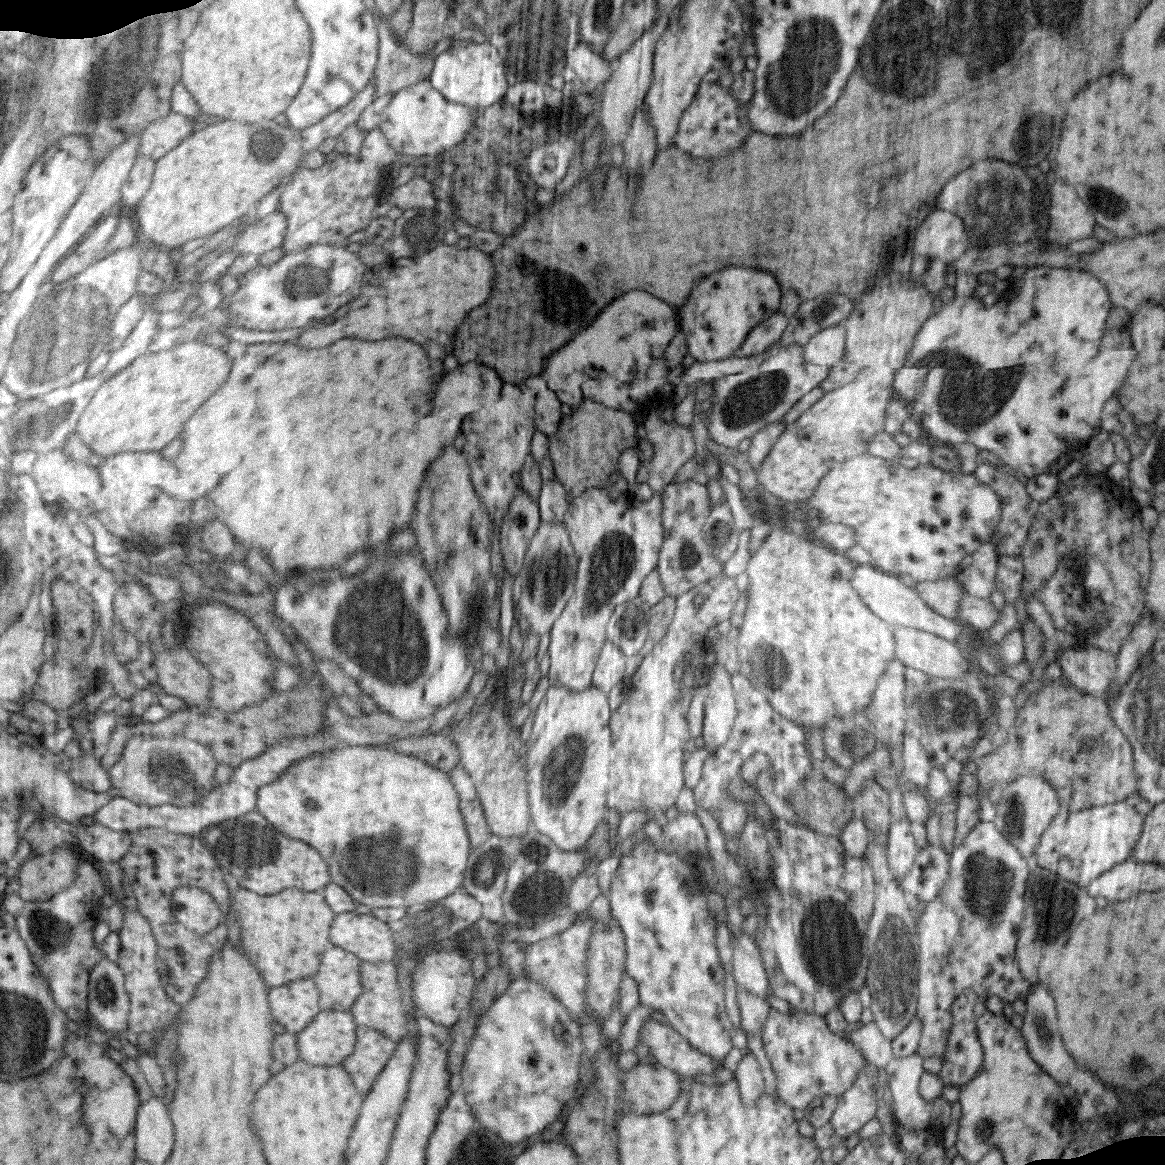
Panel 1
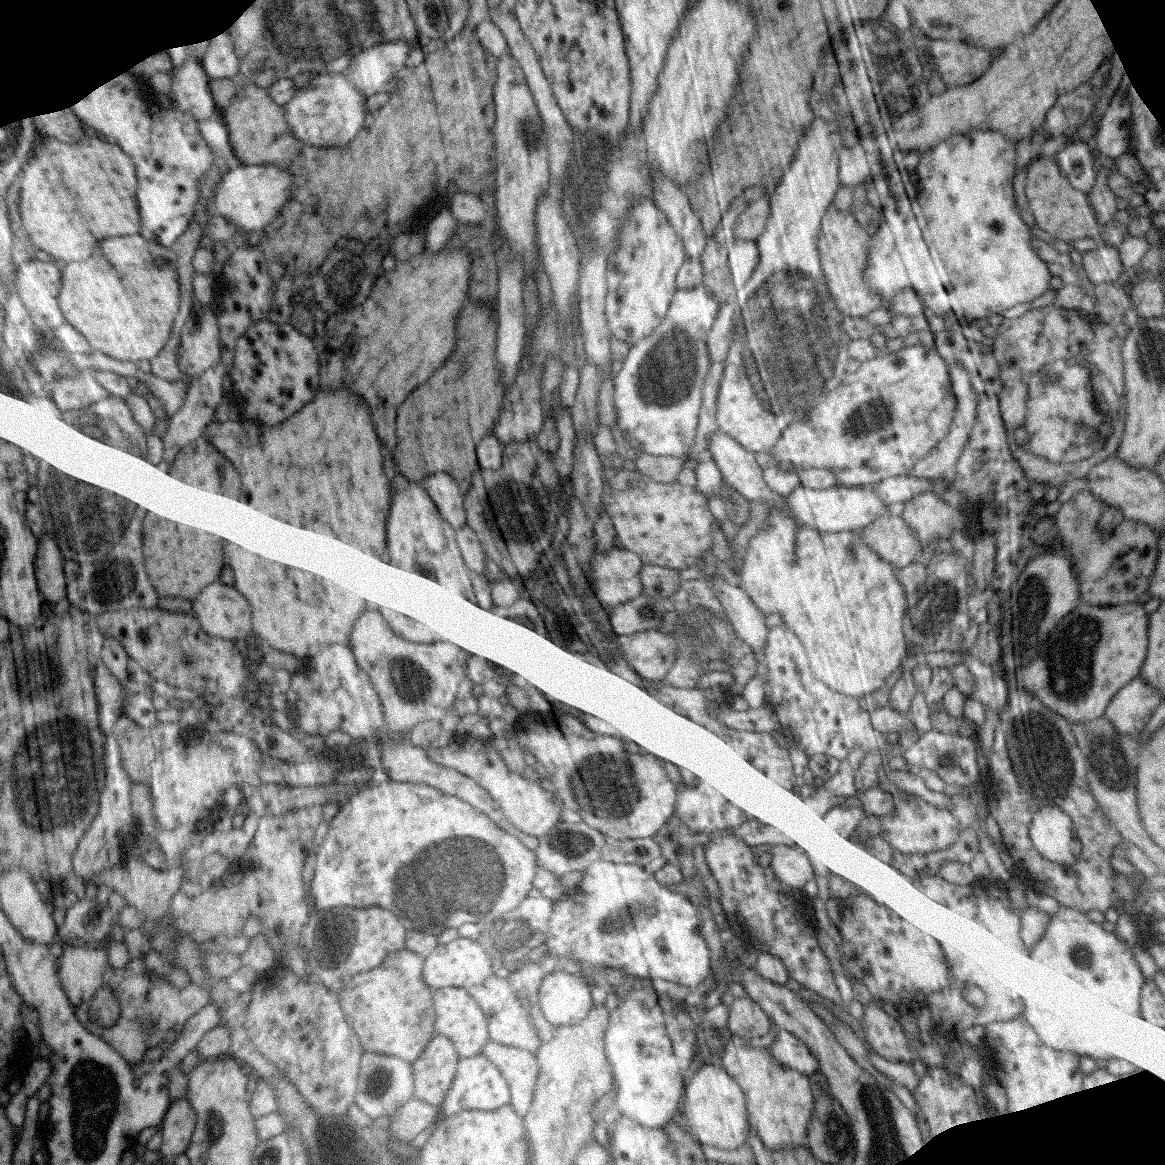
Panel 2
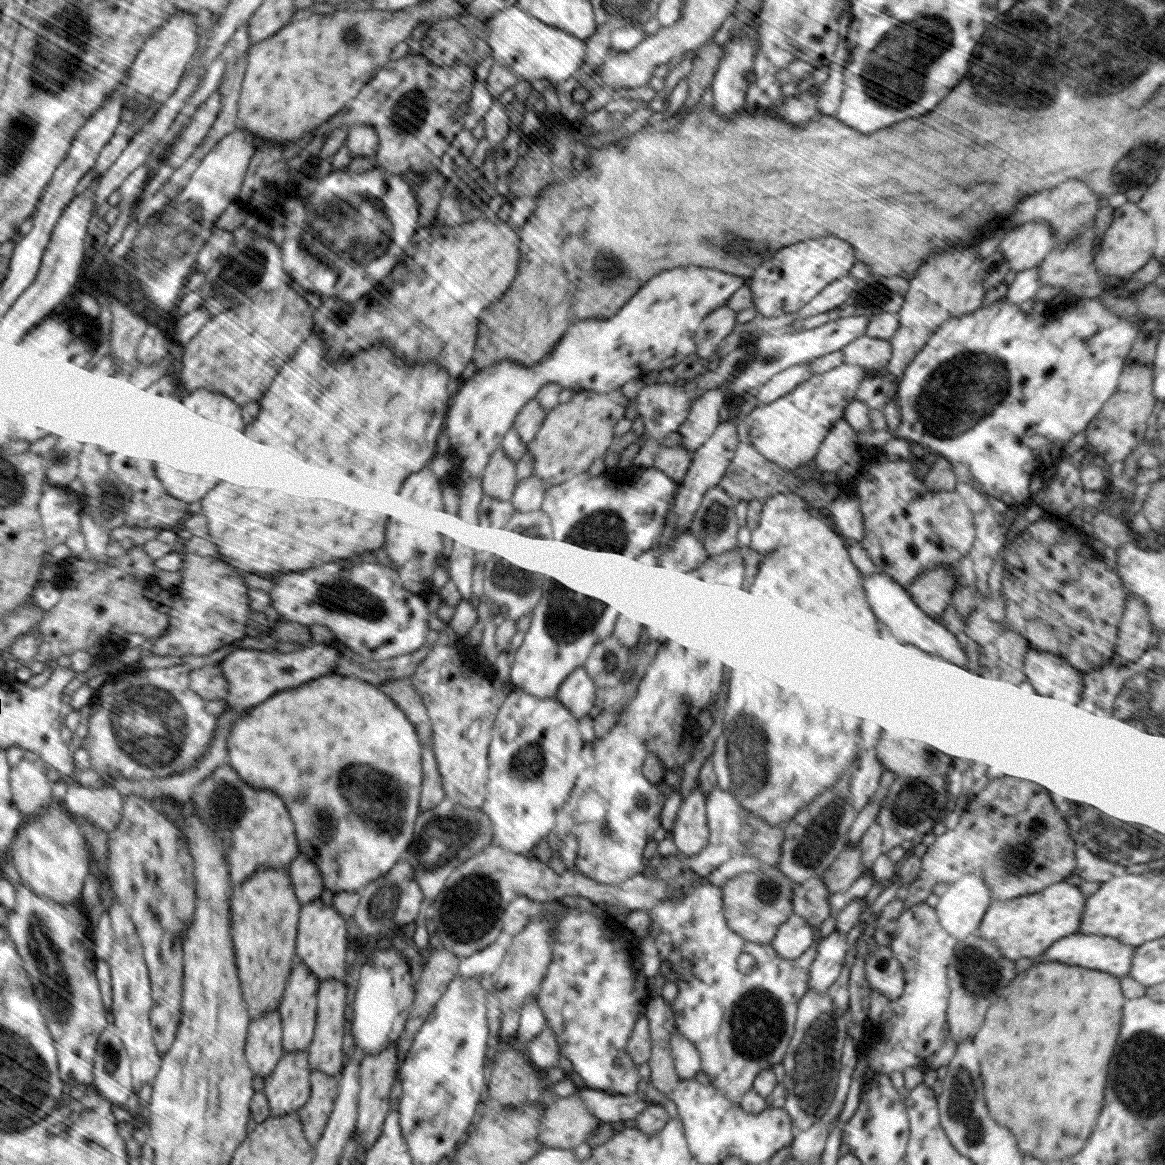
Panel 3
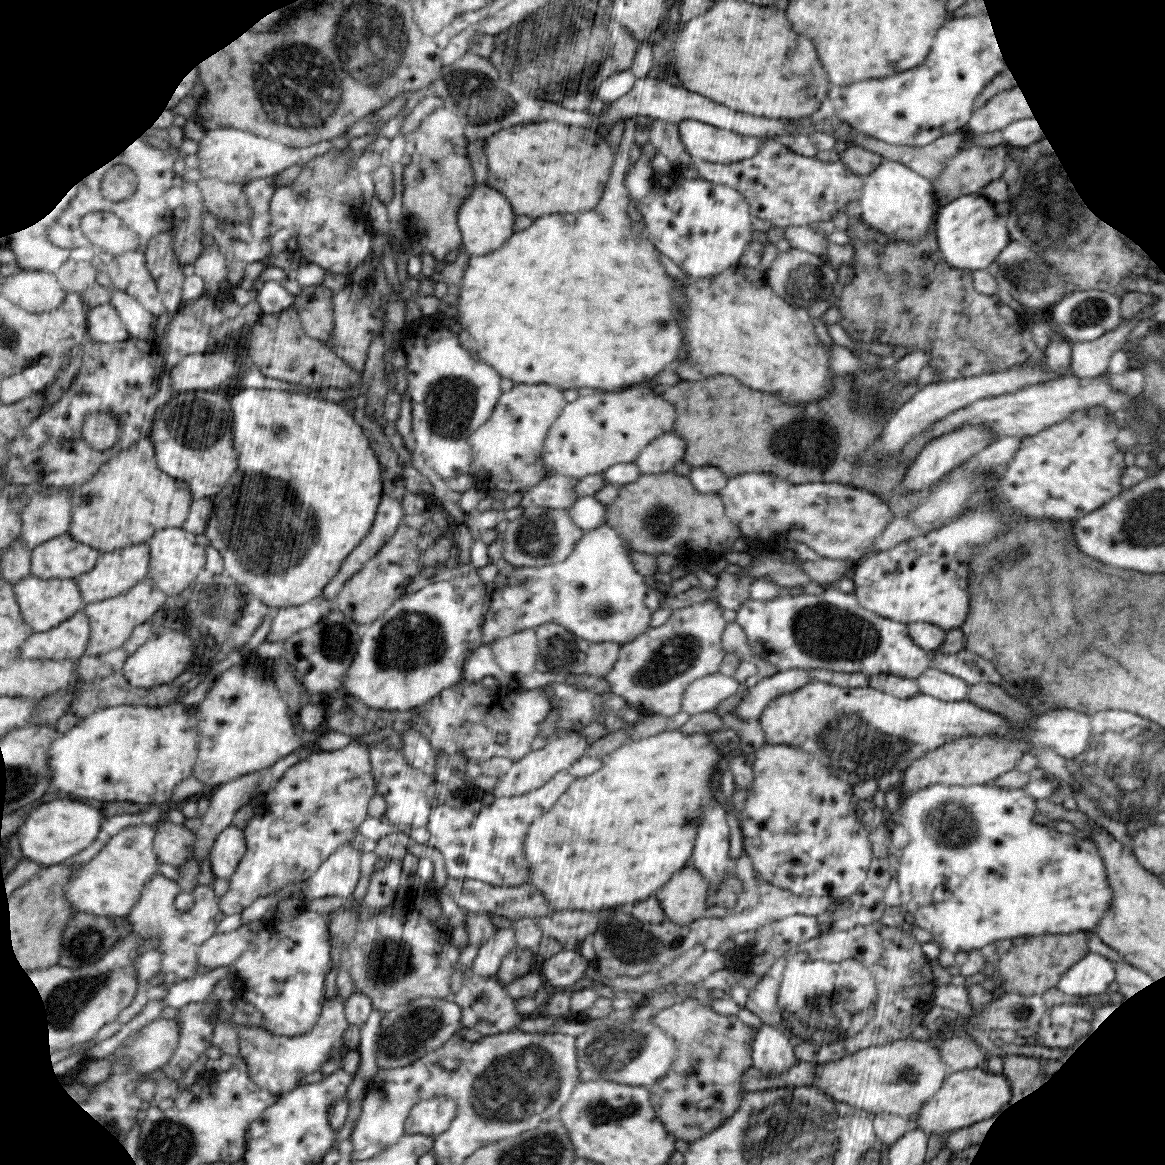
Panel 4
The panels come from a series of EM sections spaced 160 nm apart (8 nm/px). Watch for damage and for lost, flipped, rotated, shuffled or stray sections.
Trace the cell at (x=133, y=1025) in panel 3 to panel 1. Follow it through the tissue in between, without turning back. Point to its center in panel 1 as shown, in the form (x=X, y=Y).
(x=146, y=995)

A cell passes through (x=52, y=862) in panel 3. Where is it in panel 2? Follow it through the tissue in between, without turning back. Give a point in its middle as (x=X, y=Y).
(x=180, y=1123)

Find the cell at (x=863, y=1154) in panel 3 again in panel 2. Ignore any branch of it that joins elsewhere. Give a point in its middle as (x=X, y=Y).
(x=1054, y=835)

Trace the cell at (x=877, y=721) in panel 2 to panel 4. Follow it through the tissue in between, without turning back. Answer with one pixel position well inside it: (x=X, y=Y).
(x=487, y=963)

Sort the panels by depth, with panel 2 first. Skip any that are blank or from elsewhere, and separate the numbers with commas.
2, 4, 1, 3

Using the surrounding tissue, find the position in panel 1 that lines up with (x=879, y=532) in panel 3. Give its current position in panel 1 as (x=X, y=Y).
(x=892, y=539)

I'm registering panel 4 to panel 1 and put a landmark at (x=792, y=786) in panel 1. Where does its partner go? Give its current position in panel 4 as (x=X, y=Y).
(x=481, y=880)

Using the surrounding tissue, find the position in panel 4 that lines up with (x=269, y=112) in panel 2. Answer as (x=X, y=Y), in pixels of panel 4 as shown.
(x=969, y=186)

